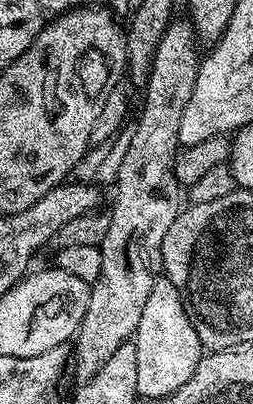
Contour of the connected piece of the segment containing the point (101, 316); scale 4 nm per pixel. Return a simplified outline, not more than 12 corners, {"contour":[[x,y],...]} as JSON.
{"contour":[[173,18],[120,163],[71,360],[132,341],[181,213],[179,121],[203,59]]}

